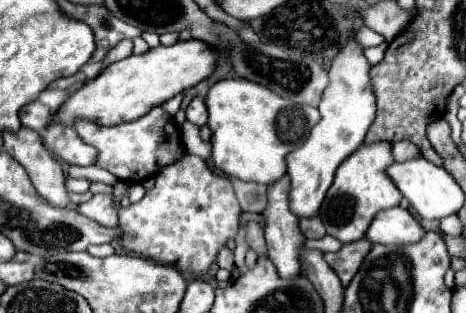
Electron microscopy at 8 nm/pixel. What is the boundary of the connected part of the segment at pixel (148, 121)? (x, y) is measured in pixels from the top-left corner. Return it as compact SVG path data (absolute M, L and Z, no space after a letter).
M153 107L145 117L133 123L121 123L115 127L103 127L93 121L75 121L75 129L87 145L99 151L97 165L113 173L123 183L143 183L145 179L157 175L163 167L175 163L183 155L181 131L173 117L161 107Z

